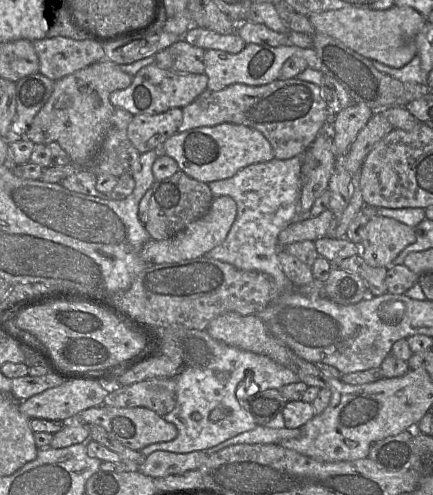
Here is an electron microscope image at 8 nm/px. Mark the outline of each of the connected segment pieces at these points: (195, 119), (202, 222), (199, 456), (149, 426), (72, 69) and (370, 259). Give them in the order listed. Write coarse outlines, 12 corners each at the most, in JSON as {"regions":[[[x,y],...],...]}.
{"regions":[[[291,78],[206,89],[177,132],[258,130],[274,158],[301,157],[328,127],[320,86]],[[229,196],[214,197],[206,215],[140,251],[145,263],[190,260],[227,237],[237,215]],[[155,451],[140,472],[152,478],[180,474],[201,467],[205,451]],[[102,404],[77,421],[136,451],[172,441],[174,424],[145,407]],[[56,36],[32,44],[54,82],[105,59],[103,45]],[[376,215],[362,230],[368,265],[389,268],[414,228]]]}

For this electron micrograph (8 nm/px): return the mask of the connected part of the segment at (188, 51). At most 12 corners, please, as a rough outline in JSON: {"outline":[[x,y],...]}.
{"outline":[[184,38],[155,54],[160,68],[203,74],[205,50]]}

